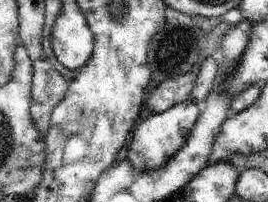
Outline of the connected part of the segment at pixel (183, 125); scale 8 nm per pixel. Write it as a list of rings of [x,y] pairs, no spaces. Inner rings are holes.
[[[184,99],[182,103],[173,105],[170,109],[164,111],[161,114],[149,114],[147,117],[143,117],[135,126],[135,130],[131,132],[130,141],[128,142],[128,161],[140,169],[140,171],[154,171],[154,169],[160,169],[164,167],[186,143],[188,134],[201,114],[202,104],[197,104],[190,99]]]

